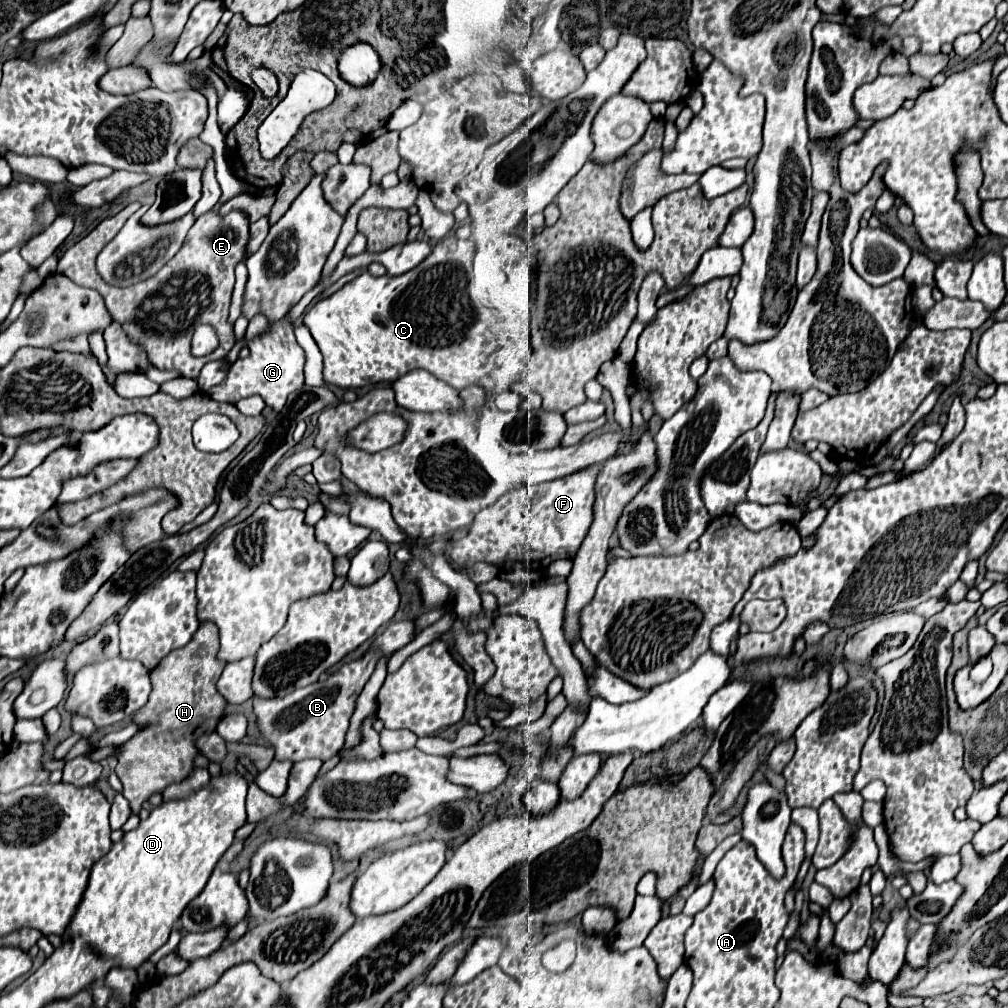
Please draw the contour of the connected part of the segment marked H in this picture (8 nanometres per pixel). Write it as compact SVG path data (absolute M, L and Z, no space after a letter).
M202 621L192 639L178 651L170 651L152 671L152 693L144 707L132 715L132 723L138 725L138 733L120 747L104 747L91 757L101 761L118 755L118 779L124 785L124 797L130 801L132 813L138 813L142 803L154 795L162 793L170 783L184 781L194 769L194 759L200 755L196 741L202 735L216 731L228 701L218 693L216 683L226 667L218 659L220 631L216 623Z

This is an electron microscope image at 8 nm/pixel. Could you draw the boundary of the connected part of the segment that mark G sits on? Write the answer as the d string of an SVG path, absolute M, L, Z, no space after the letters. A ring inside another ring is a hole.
M282 319L282 323L270 325L270 331L250 341L248 347L250 347L250 355L246 359L234 361L228 373L228 379L208 389L208 395L214 401L226 401L226 403L238 403L238 399L260 395L268 407L272 407L274 411L280 411L286 405L288 395L304 385L304 363L306 363L304 349L300 345L290 345L288 319Z

